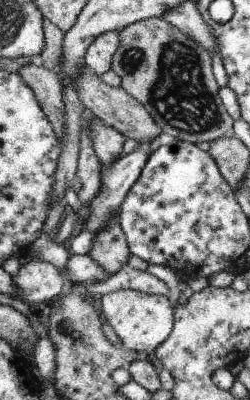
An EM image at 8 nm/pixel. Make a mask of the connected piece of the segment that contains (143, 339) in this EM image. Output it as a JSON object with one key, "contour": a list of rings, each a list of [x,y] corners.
{"contour":[[[118,290],[102,296],[106,323],[120,338],[120,345],[139,354],[153,354],[173,329],[174,306],[167,296],[149,295],[135,290]]]}

